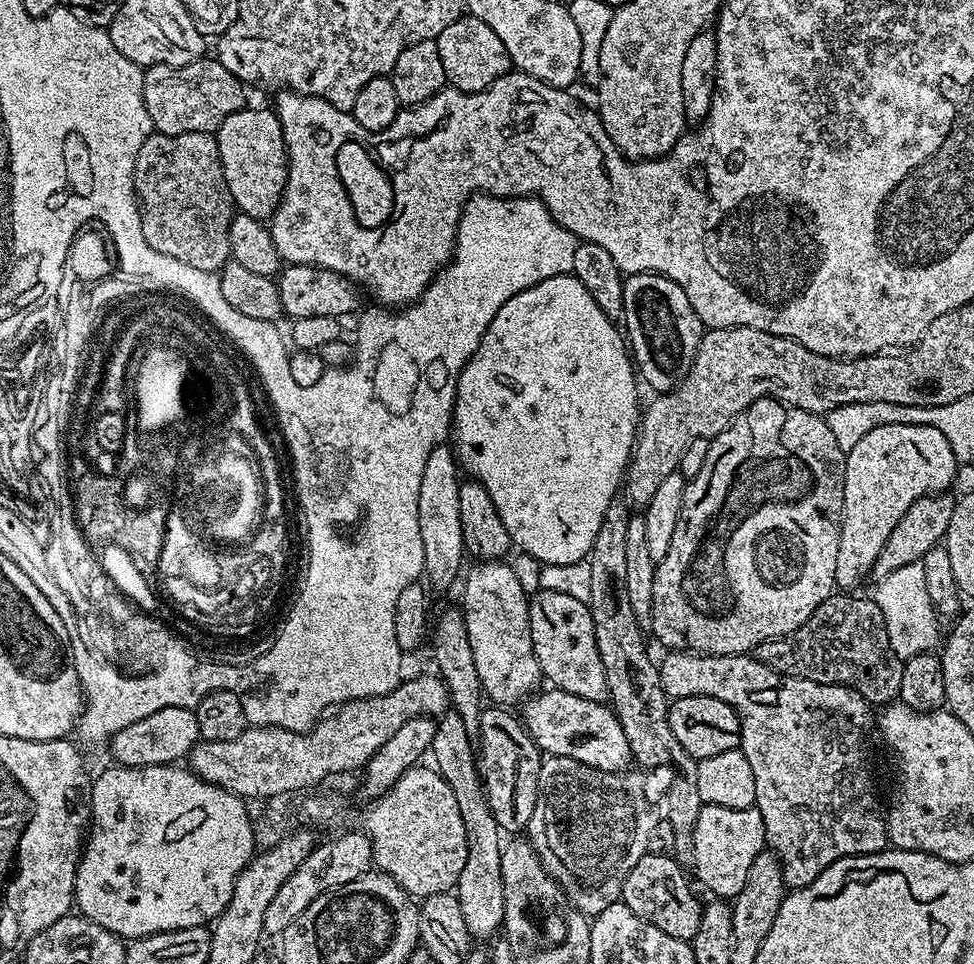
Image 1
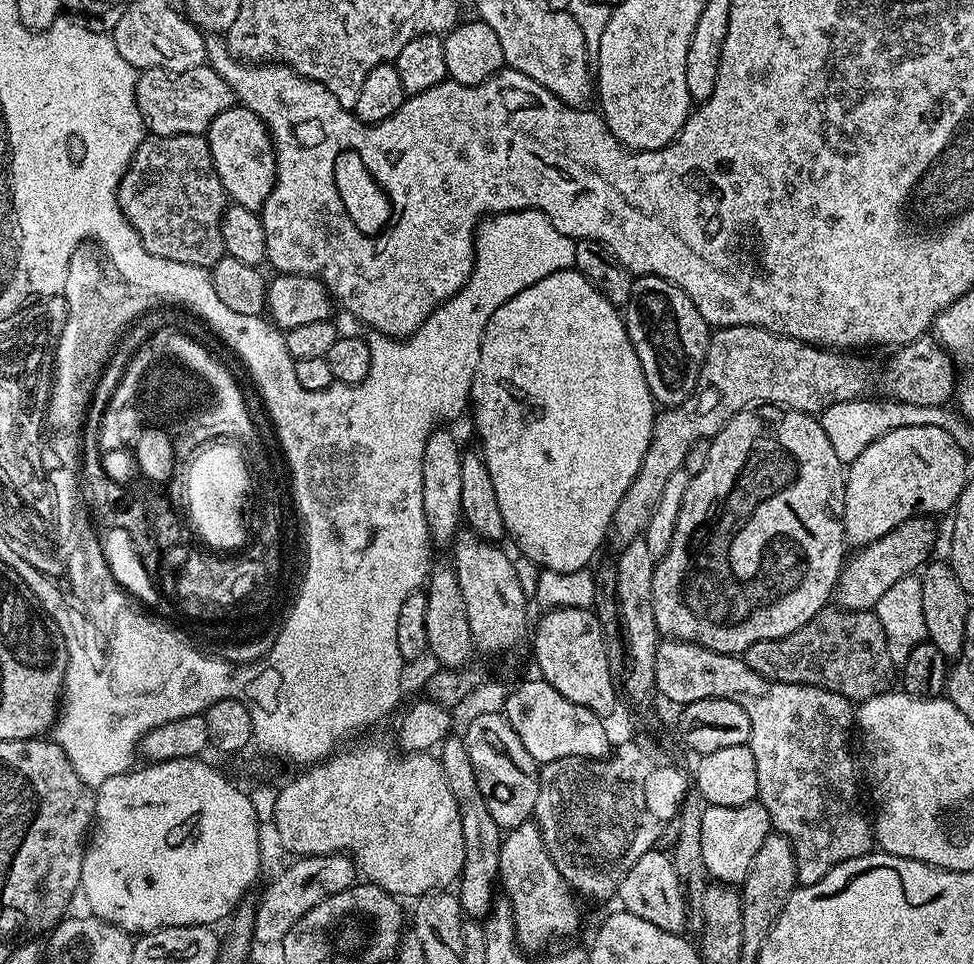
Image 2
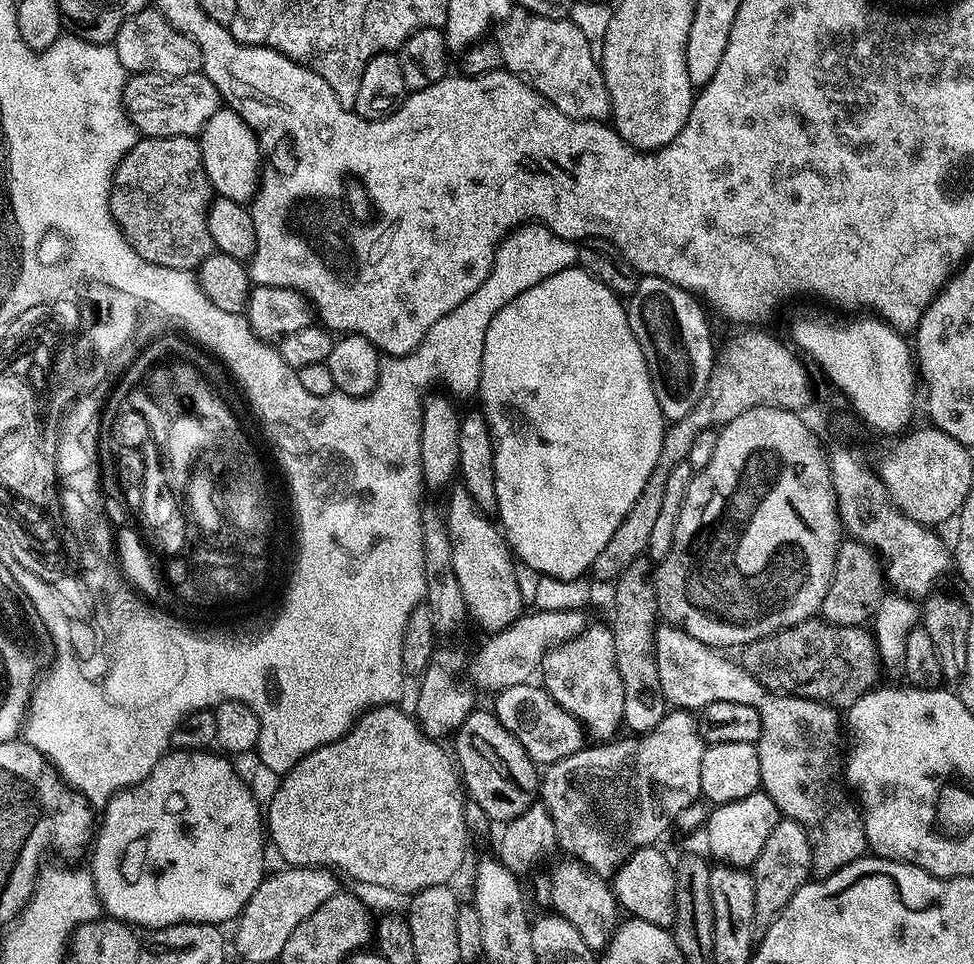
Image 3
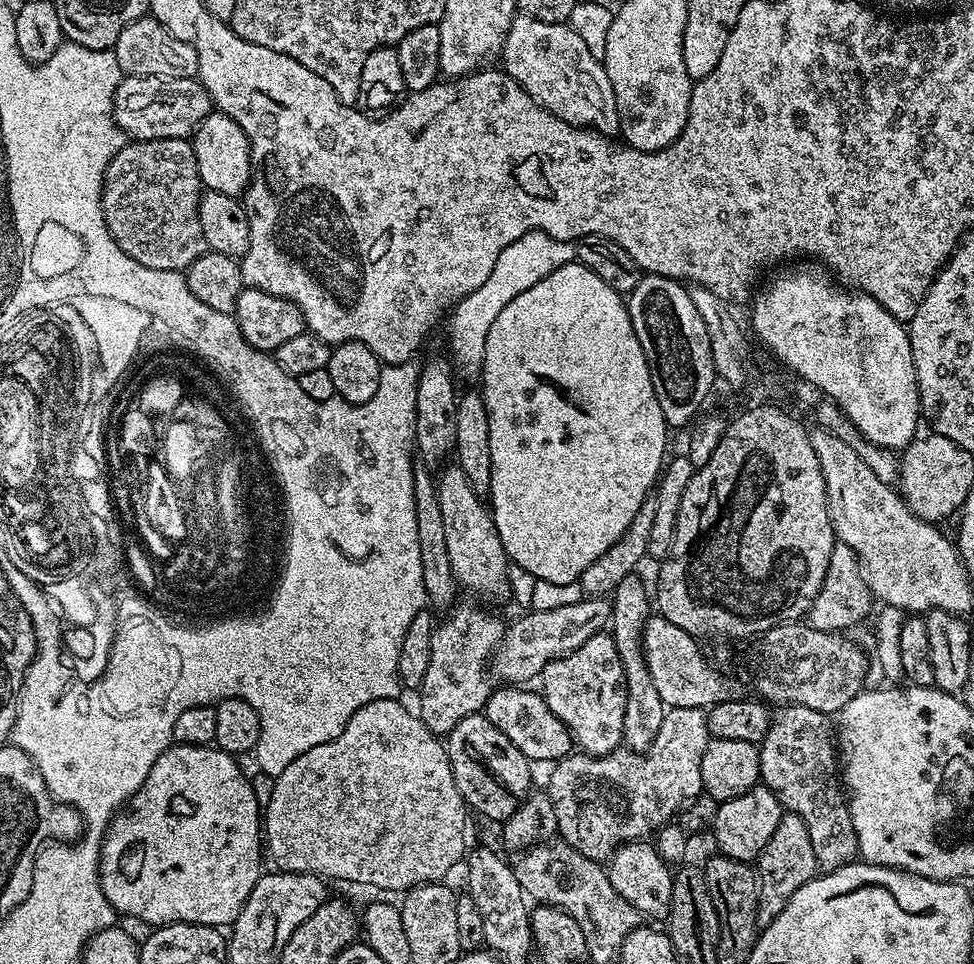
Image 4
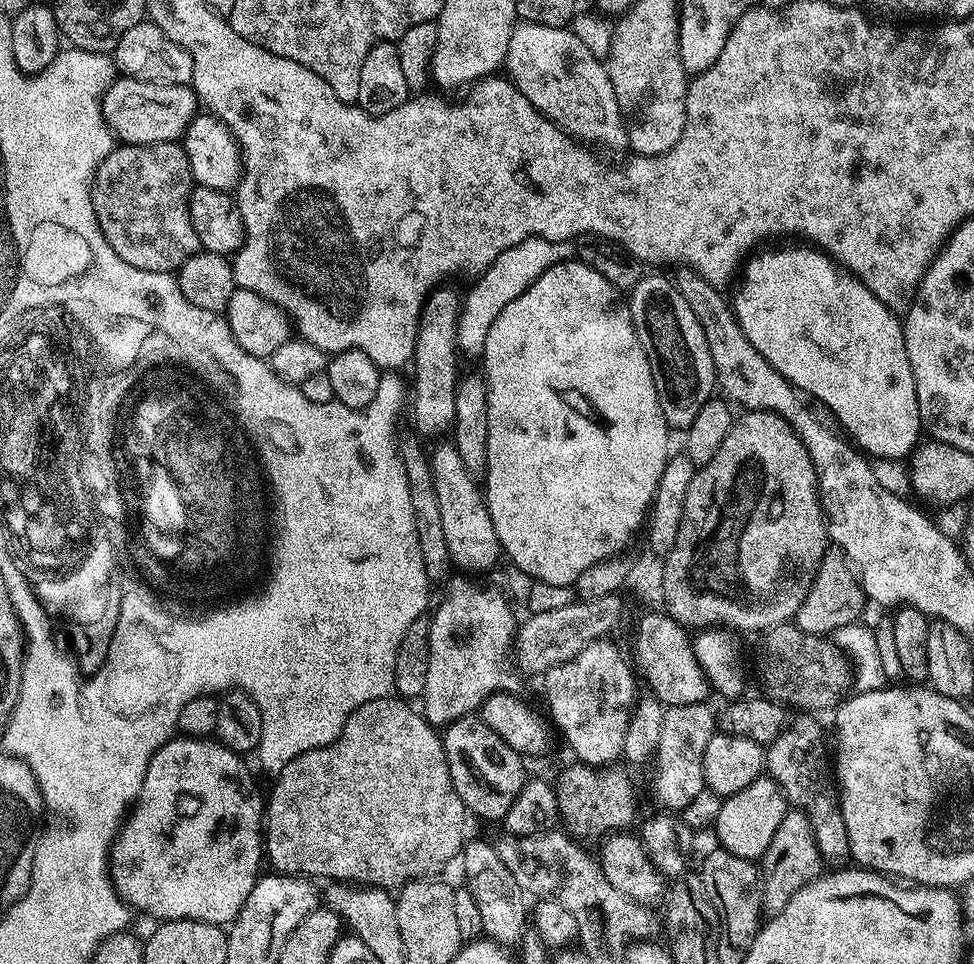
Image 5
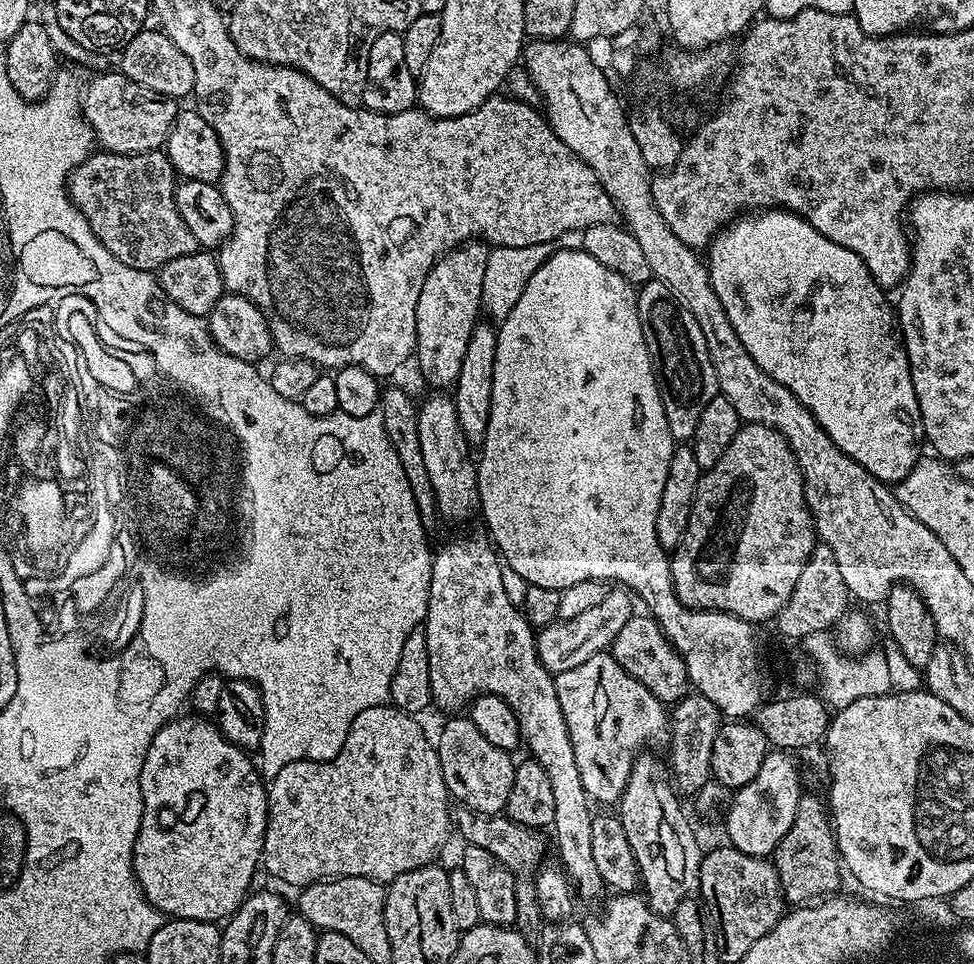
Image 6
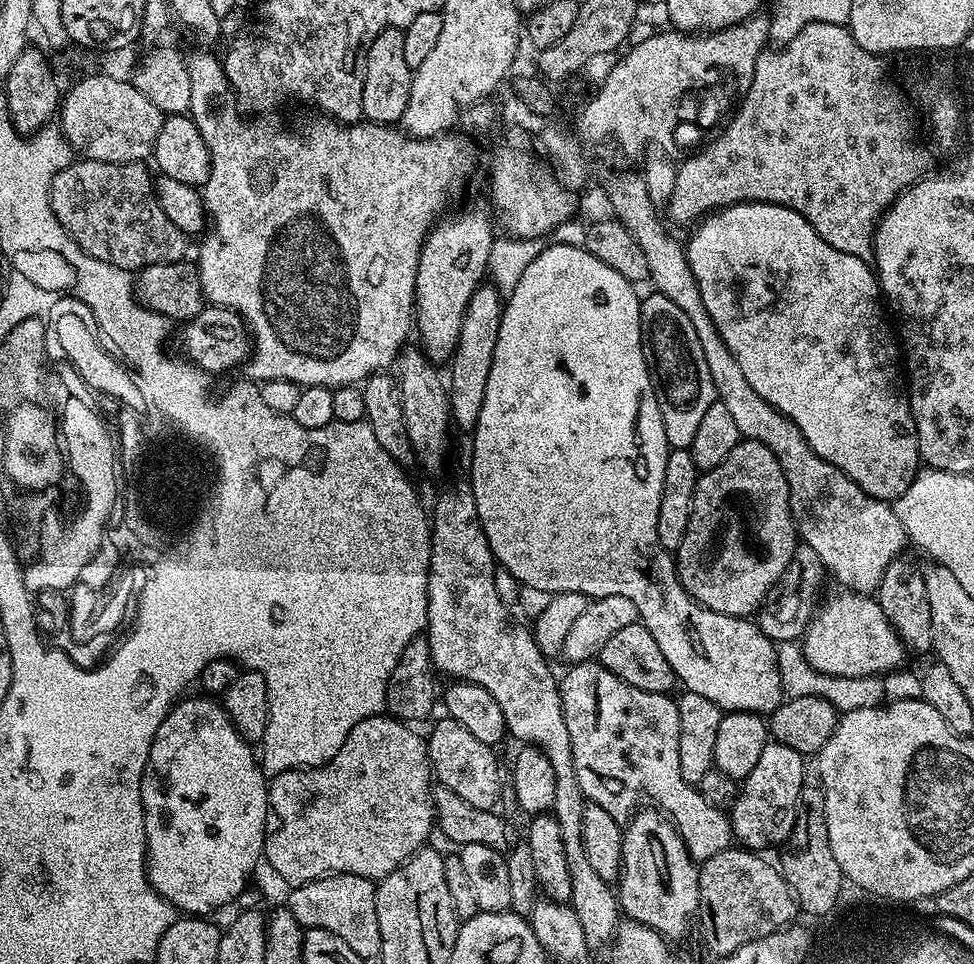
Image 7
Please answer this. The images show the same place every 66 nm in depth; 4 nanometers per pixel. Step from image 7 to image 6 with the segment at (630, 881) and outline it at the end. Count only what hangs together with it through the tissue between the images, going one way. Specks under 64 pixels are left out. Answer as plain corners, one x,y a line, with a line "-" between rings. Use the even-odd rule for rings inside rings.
640,754
618,801
622,830
626,830
630,850
634,850
634,858
640,867
643,899
659,916
667,917
671,917
678,904
700,887
702,847
694,837
688,836
692,832
692,824
680,809
676,796
678,792
665,763
663,766
656,754
-
680,836
688,836
684,844

